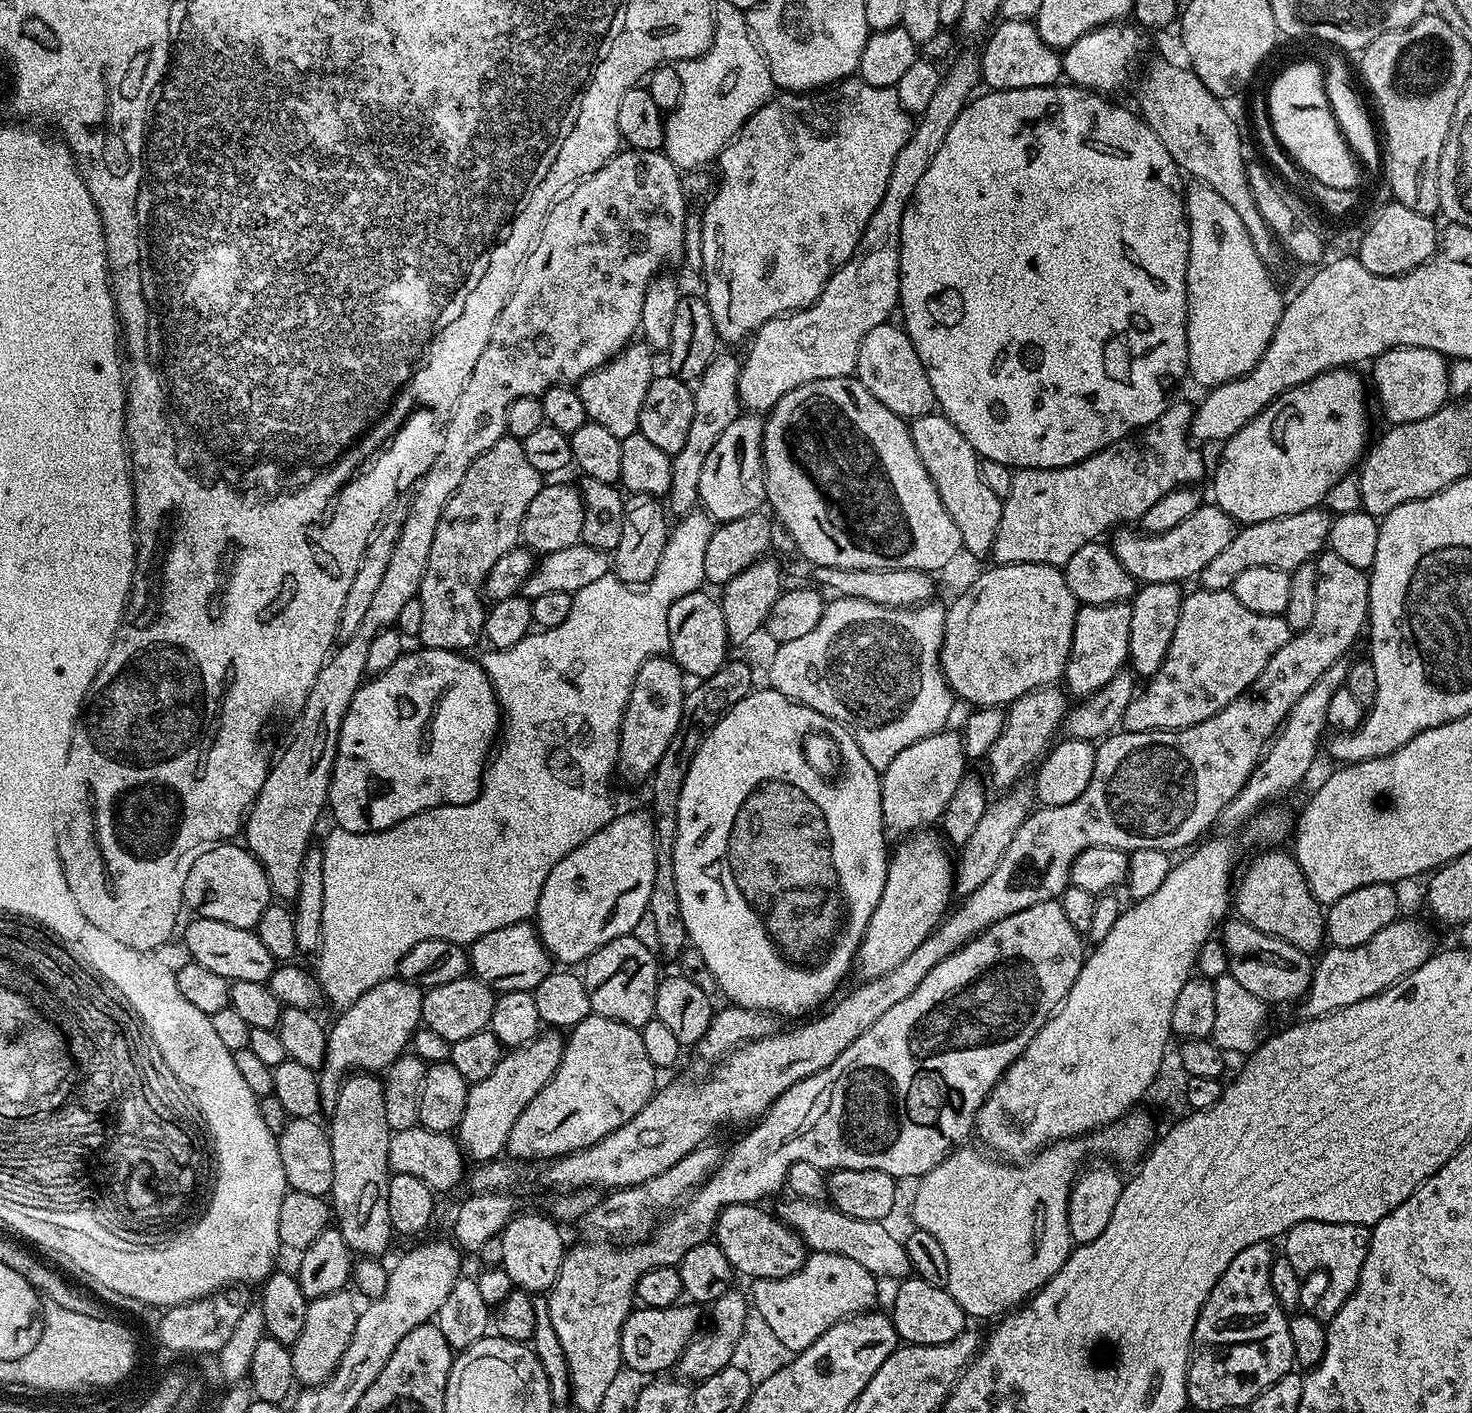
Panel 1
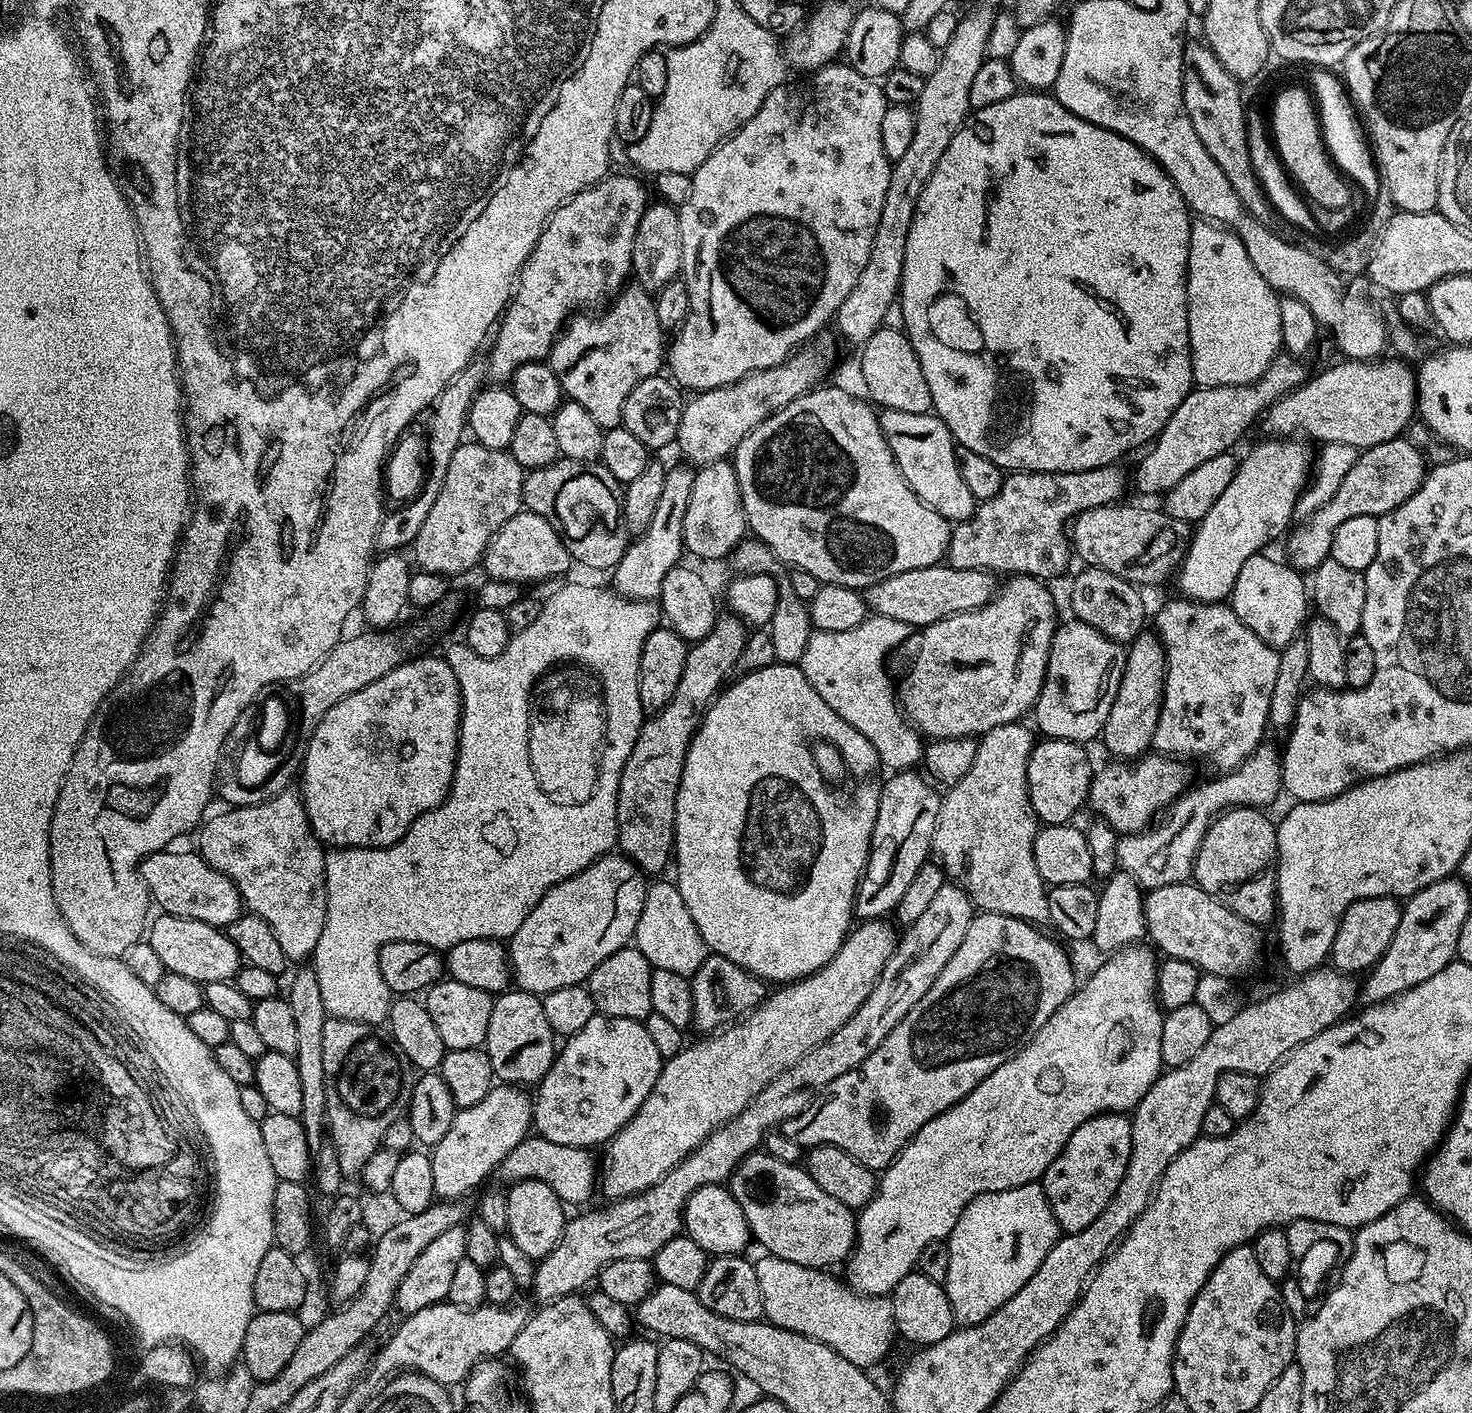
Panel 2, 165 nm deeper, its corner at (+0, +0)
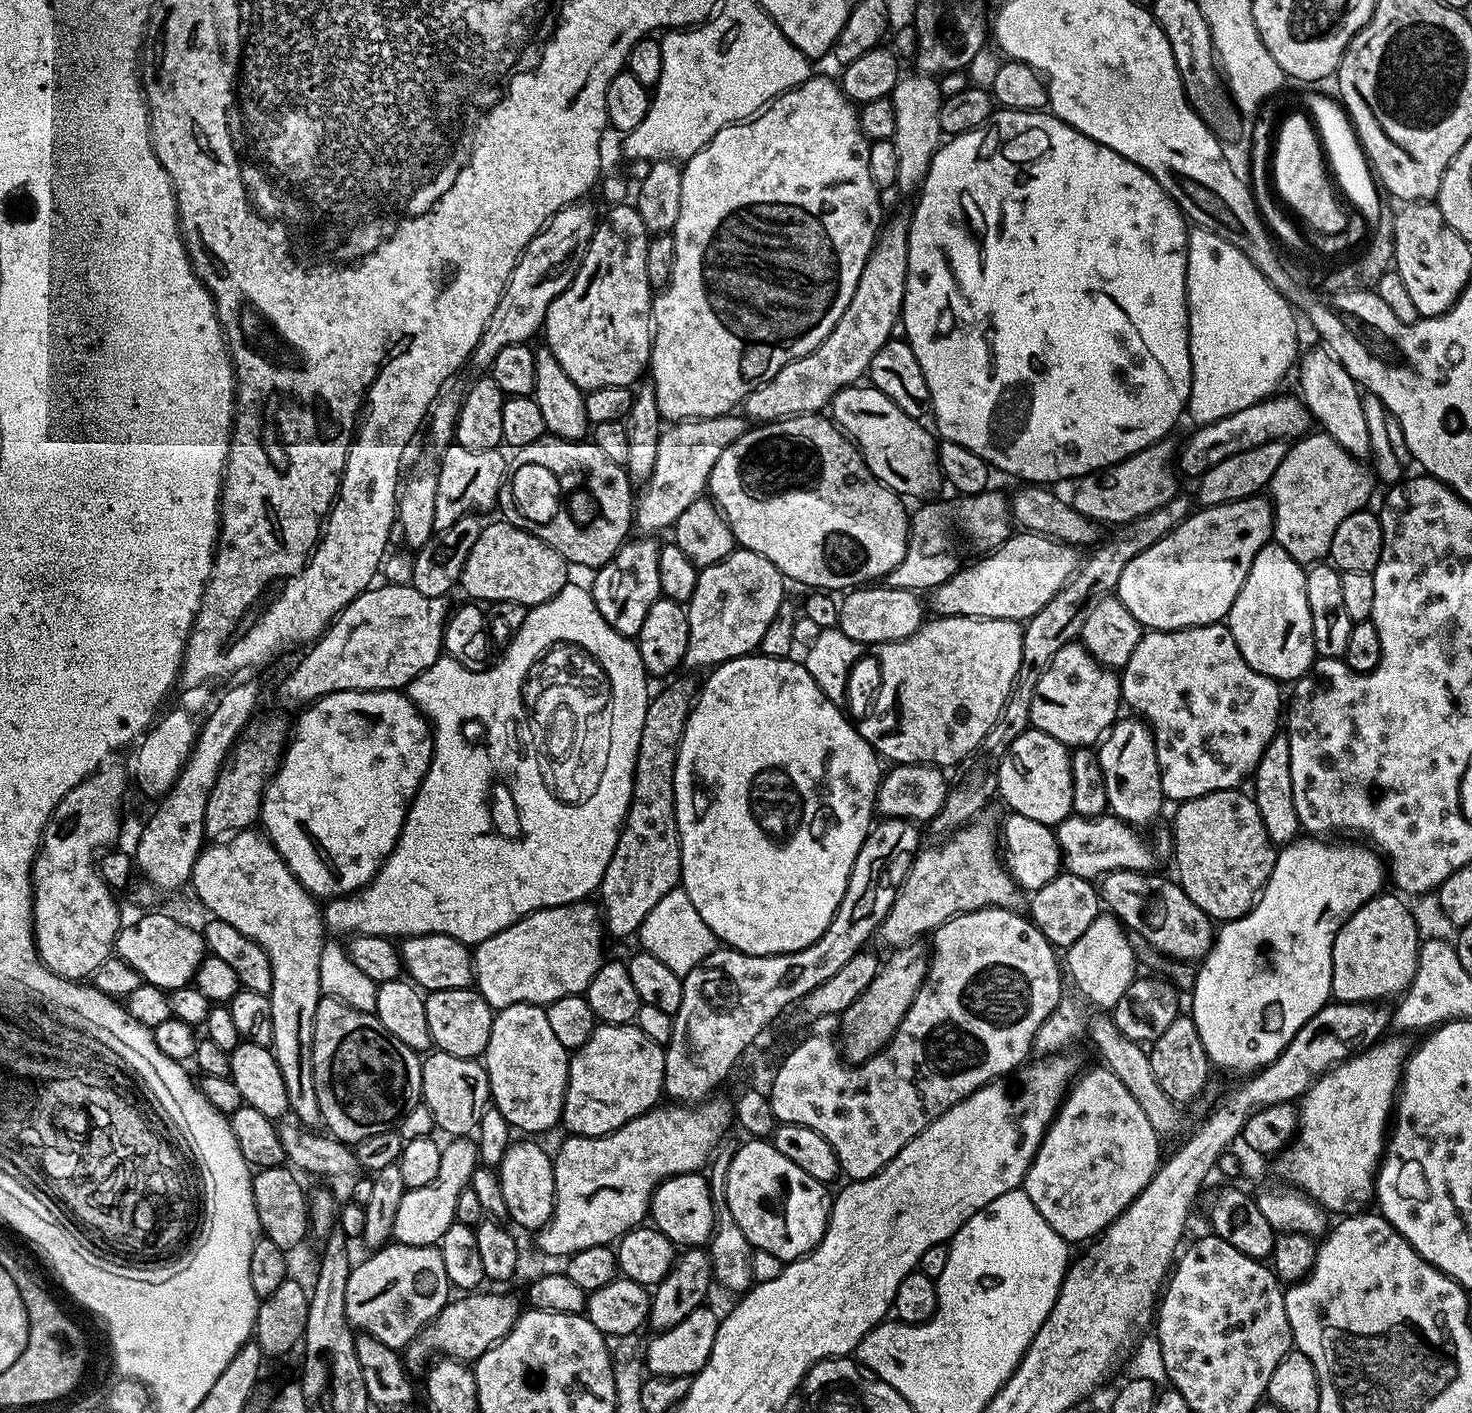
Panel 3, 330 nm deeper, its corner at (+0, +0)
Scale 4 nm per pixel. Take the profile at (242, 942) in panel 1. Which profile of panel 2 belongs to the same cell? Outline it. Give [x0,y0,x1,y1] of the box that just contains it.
[146,913,242,984]

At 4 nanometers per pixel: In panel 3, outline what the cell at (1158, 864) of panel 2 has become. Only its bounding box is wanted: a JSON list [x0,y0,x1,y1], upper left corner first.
[1054,814,1152,881]

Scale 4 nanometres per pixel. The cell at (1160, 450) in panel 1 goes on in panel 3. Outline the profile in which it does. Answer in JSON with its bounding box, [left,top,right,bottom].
[882,490,1014,594]

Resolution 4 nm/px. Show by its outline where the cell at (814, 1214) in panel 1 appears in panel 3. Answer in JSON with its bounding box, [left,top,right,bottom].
[726,1138,833,1262]

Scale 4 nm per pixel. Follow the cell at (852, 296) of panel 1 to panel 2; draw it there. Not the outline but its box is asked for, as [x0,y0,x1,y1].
[675,334,836,466]

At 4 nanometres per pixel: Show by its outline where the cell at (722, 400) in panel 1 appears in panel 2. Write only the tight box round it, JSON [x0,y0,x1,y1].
[611,462,696,601]

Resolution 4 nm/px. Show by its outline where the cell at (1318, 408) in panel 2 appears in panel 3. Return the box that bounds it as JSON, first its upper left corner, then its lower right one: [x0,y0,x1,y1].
[1178,395,1314,478]

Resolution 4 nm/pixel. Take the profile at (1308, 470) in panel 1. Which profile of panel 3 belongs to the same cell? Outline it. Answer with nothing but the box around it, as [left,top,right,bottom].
[1114,494,1272,632]

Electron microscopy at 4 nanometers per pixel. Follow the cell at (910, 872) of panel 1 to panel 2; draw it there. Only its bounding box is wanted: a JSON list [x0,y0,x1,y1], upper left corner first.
[598,918,898,1201]

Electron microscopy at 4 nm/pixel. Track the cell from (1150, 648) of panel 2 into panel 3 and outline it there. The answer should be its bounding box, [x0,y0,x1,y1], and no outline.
[1098,719,1166,826]

